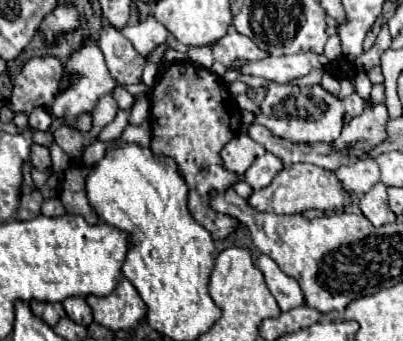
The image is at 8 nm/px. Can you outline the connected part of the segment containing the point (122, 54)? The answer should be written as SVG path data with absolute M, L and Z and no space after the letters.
M105 24L99 36L99 48L105 56L107 68L117 84L137 84L141 82L143 72L143 56L137 54L133 44L121 34L121 30Z

